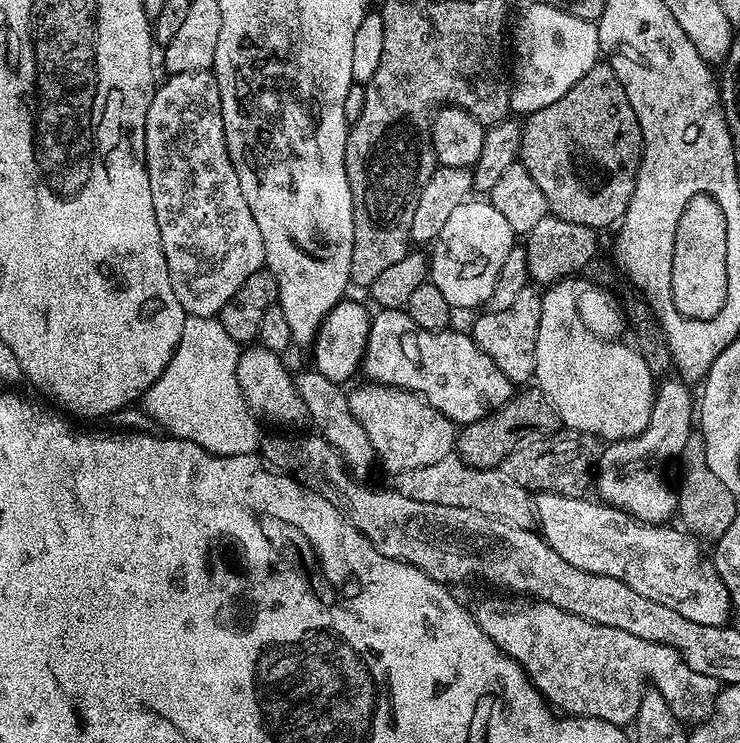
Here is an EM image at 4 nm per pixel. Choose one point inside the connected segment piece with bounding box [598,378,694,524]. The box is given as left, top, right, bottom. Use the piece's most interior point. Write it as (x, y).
(633, 474)

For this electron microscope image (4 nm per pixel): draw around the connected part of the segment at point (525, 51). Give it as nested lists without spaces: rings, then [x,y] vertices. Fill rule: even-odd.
[[[552,2],[530,5],[521,14],[520,21],[516,24],[516,33],[513,36],[511,33],[510,40],[511,43],[512,40],[516,43],[516,76],[514,72],[508,94],[508,107],[513,113],[537,112],[558,102],[558,98],[562,98],[562,94],[566,94],[566,90],[570,90],[570,86],[578,82],[578,78],[585,76],[597,64],[601,55],[596,24],[591,20],[578,18],[567,12],[565,8],[556,7]]]

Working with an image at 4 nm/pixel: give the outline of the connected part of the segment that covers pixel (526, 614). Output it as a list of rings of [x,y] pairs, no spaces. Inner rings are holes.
[[[528,603],[532,604],[525,608],[480,604],[474,608],[474,615],[500,651],[520,663],[553,709],[628,726],[635,721],[646,685],[651,682],[680,722],[704,722],[711,717],[721,681],[691,668],[678,650],[634,638],[634,634],[614,626],[595,624],[553,604]]]

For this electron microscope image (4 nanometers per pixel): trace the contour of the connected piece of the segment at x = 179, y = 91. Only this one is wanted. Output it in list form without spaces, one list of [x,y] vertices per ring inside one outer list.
[[[211,71],[183,72],[177,76],[169,75],[168,81],[157,87],[154,98],[150,102],[150,110],[146,114],[146,170],[150,178],[150,194],[154,198],[154,218],[158,218],[158,230],[162,234],[162,250],[166,254],[166,266],[170,274],[170,282],[174,286],[174,298],[189,316],[215,316],[234,298],[234,294],[250,278],[250,274],[261,271],[264,263],[264,243],[262,230],[258,230],[258,222],[254,222],[254,214],[250,214],[250,206],[246,206],[246,198],[242,198],[242,186],[238,186],[238,174],[234,174],[234,166],[230,162],[230,154],[226,146],[226,134],[222,122],[222,102],[218,94],[218,82]]]

